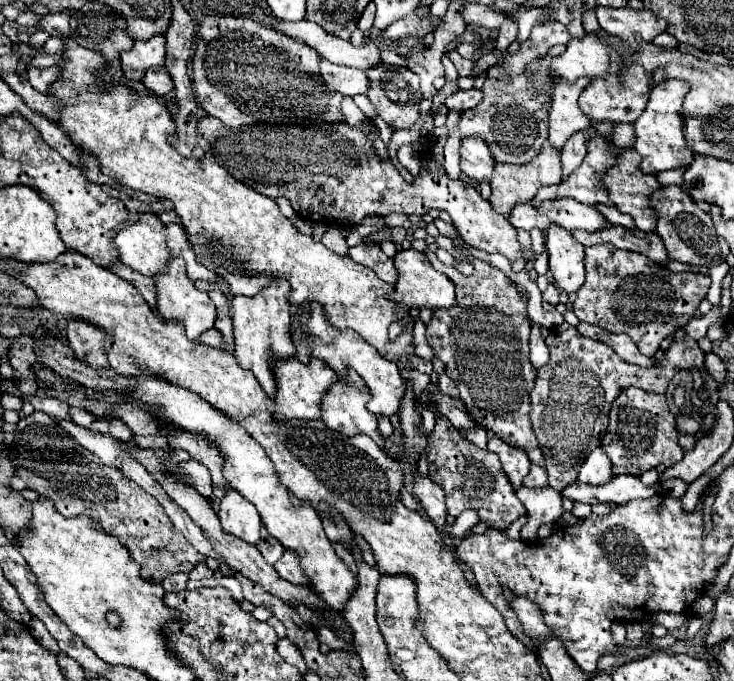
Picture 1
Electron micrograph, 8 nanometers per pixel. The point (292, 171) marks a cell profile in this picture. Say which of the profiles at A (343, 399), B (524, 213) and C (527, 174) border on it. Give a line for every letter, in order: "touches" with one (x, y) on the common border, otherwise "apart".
A: apart
B: touches (512, 224)
C: touches (497, 212)

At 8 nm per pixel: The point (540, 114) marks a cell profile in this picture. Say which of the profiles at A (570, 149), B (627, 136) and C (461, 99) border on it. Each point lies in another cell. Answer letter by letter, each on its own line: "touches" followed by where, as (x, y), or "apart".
A: apart
B: apart
C: touches (477, 103)

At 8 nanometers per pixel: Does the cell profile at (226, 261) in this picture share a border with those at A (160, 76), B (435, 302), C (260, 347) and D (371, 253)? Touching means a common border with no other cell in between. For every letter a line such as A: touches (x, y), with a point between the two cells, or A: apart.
A: touches (154, 96)
B: touches (396, 301)
C: touches (268, 286)
D: touches (369, 268)

